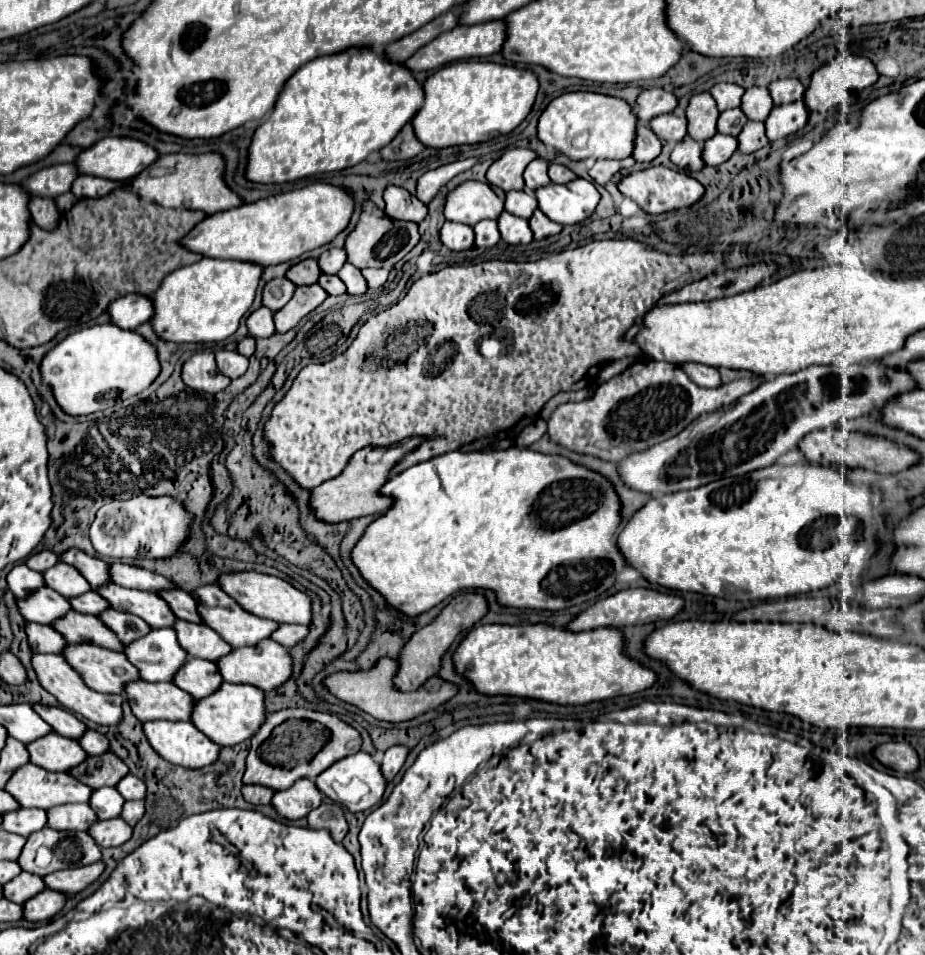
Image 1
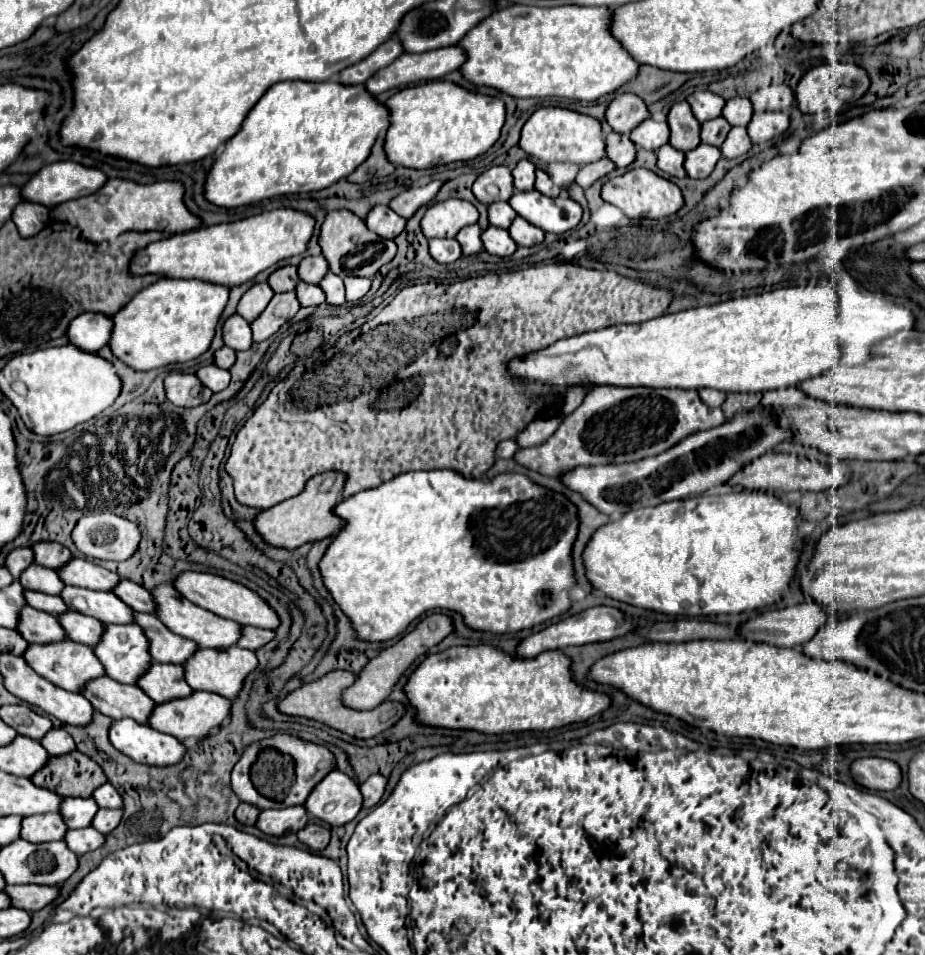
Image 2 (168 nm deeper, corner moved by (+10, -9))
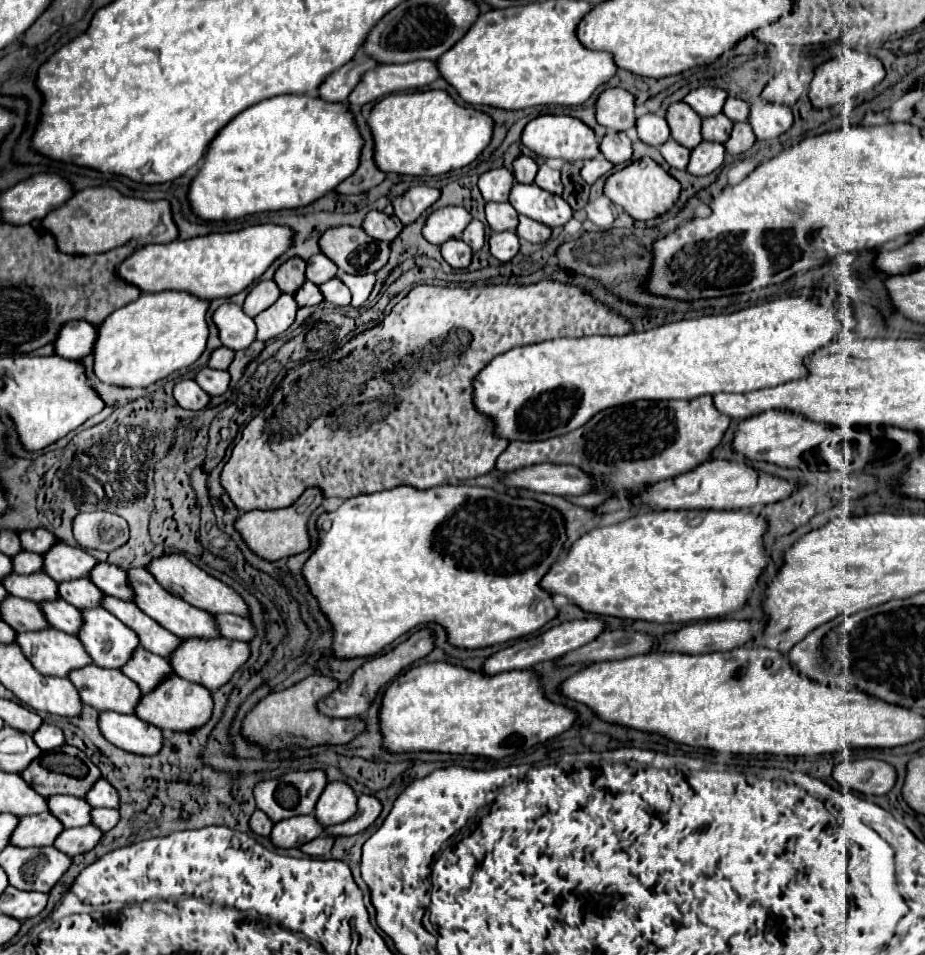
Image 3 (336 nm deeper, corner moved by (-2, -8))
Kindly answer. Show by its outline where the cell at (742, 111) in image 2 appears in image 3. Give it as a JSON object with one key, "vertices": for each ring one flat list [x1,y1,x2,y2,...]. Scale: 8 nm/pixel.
{"vertices":[[728,98,722,110,732,122,748,122,750,116,750,104,740,98]]}

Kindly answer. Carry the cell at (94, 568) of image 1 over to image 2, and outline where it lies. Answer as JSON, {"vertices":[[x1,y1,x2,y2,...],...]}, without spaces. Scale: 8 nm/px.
{"vertices":[[40,541,40,543,32,545,32,551,36,553,36,563,38,565,50,567,54,571,72,559,70,551,64,545,54,543,54,541]]}

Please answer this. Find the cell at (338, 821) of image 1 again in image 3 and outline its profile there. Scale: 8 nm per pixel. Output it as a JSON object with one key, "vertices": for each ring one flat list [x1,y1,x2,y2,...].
{"vertices":[[320,834,318,838,306,842,306,844,302,846,302,852,310,854,310,856,328,856,330,850,332,850,332,844,334,844,334,840,332,840,330,836]]}

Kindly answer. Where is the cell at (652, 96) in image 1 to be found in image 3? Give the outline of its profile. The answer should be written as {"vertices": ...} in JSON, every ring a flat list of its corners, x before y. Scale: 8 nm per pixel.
{"vertices":[[608,88,596,102,596,120,608,130,630,130,636,126,634,96,624,88]]}

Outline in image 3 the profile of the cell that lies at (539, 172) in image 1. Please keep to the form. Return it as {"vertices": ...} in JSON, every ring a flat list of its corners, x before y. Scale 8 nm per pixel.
{"vertices":[[520,156,514,160,514,178,520,184,532,184,538,172,538,164,528,158,528,156]]}

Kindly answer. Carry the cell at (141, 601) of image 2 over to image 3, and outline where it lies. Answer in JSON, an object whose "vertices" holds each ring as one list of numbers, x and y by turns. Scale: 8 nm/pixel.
{"vertices":[[100,562,92,570,90,580,108,596,116,596,116,598,126,600,126,602,134,600,134,590,128,584,128,574,126,574,126,570,122,570,118,566]]}

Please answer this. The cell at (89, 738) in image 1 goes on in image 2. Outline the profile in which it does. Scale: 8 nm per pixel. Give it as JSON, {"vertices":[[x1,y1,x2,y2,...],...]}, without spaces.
{"vertices":[[50,729,40,739,40,743,44,743,44,749,48,749,50,755,64,755,64,753,70,753,76,749,72,737,64,729]]}

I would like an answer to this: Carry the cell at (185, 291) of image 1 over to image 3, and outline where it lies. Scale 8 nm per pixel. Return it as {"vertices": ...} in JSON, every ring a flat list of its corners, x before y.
{"vertices":[[146,292,138,300,116,310,98,328,94,348,94,374,100,382,116,386,146,388,168,374,192,366,210,336,206,312,210,300,190,292]]}

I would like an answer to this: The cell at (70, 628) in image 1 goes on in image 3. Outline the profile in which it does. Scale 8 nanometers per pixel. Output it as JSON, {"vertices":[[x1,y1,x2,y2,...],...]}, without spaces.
{"vertices":[[10,596,8,604,4,604,2,620,8,622,16,632,36,632,50,628,40,604,14,596]]}

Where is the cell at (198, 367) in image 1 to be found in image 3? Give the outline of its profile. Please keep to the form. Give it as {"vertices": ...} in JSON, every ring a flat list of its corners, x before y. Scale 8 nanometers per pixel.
{"vertices":[[180,380,174,386,174,398,176,402,186,410,204,410,212,396,204,392,196,380]]}

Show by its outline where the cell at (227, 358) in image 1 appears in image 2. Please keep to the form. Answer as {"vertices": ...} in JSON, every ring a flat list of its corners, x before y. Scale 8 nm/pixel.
{"vertices":[[206,365,206,367,200,367,196,371,196,377,200,379,200,383,208,389,212,389,212,393,218,393,222,389,228,387,230,383,230,373,216,367,216,365]]}

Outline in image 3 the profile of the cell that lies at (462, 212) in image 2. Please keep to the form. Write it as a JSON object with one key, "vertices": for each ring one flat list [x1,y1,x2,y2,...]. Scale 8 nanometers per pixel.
{"vertices":[[462,206,438,208,428,216,422,234,428,242,440,246,444,244,444,240,460,238,464,228,470,224,470,220,472,220,472,214]]}

